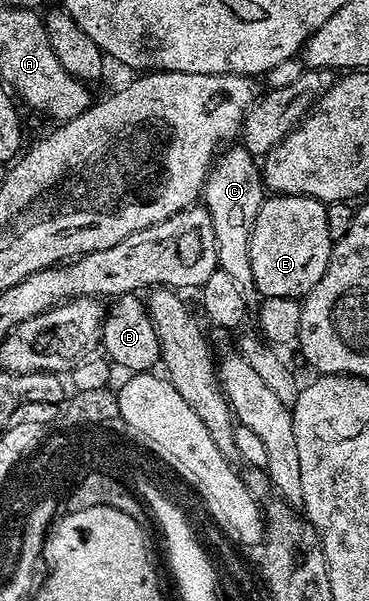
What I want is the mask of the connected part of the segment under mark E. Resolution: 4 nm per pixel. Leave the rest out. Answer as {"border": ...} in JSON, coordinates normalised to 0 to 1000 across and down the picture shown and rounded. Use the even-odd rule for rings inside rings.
{"border":[[[734,324],[713,334],[678,376],[686,471],[705,496],[818,498],[881,458],[902,406],[883,354],[886,341],[856,328]]]}

